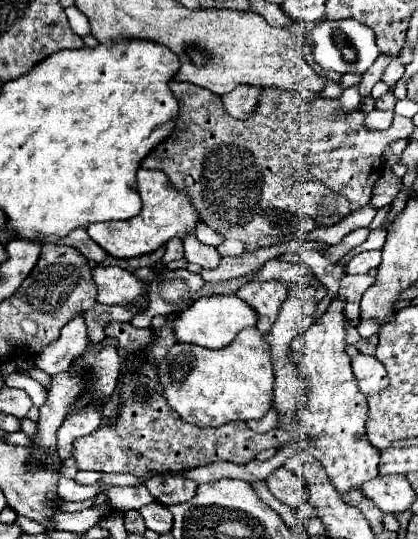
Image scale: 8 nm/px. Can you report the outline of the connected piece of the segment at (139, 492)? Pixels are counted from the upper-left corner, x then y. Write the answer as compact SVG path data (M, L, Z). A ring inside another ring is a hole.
M144 484L136 486L108 486L110 502L114 504L114 510L138 510L146 504L150 504L150 492Z

